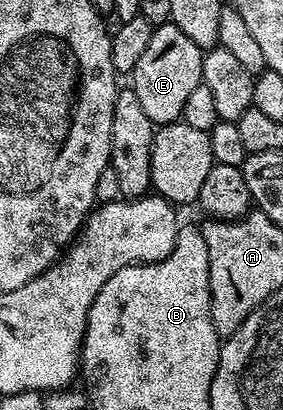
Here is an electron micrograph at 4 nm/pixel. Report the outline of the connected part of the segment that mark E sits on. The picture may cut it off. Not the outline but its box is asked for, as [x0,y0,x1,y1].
[131,22,203,124]

